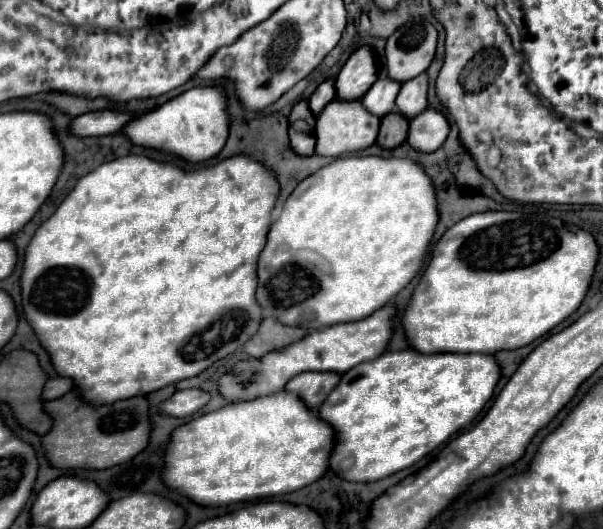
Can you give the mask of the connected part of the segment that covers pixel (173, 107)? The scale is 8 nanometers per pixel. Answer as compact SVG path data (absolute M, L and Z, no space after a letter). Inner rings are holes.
M193 87L175 99L167 101L159 109L131 121L125 127L129 139L137 145L163 149L175 153L187 161L207 161L215 157L229 135L229 113L227 113L227 97L223 87Z

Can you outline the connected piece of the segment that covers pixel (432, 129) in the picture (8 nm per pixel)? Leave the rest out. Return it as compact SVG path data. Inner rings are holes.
M427 107L413 119L409 119L409 145L419 151L439 149L449 135L449 123L445 115L433 107Z

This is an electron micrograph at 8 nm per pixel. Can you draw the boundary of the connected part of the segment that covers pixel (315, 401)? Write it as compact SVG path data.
M305 371L295 375L285 389L291 393L299 393L307 407L319 409L321 403L327 399L327 395L337 387L341 381L341 373L333 371Z

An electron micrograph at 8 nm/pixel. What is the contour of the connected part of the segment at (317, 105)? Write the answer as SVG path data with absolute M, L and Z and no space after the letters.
M327 79L327 81L323 81L323 83L315 89L315 93L311 95L311 99L309 99L311 111L317 115L333 97L335 97L335 79Z

